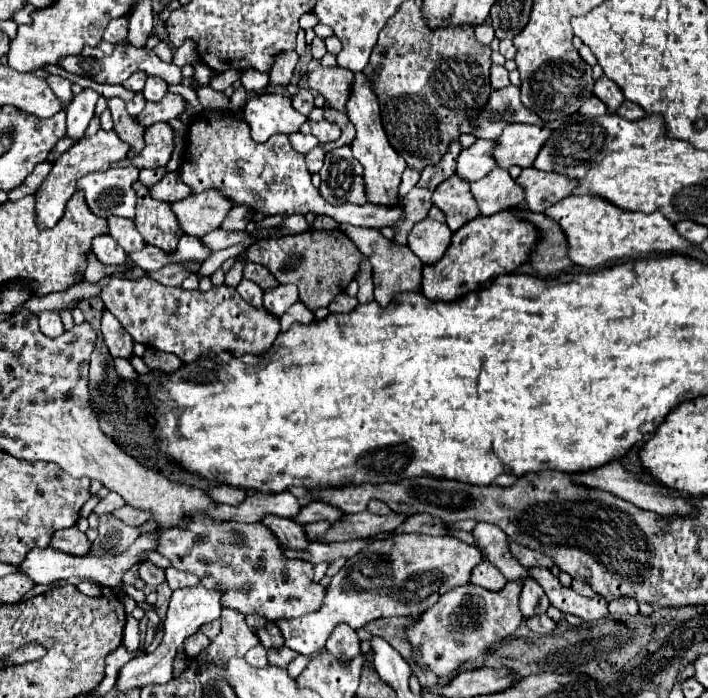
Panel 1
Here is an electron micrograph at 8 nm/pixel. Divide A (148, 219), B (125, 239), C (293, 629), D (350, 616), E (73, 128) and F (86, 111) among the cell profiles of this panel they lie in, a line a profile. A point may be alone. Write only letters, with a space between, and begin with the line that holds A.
A
B
C D
E F

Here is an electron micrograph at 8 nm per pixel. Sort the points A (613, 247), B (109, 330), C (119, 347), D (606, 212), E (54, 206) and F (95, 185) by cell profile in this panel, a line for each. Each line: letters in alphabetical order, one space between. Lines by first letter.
A D
B C
E
F

